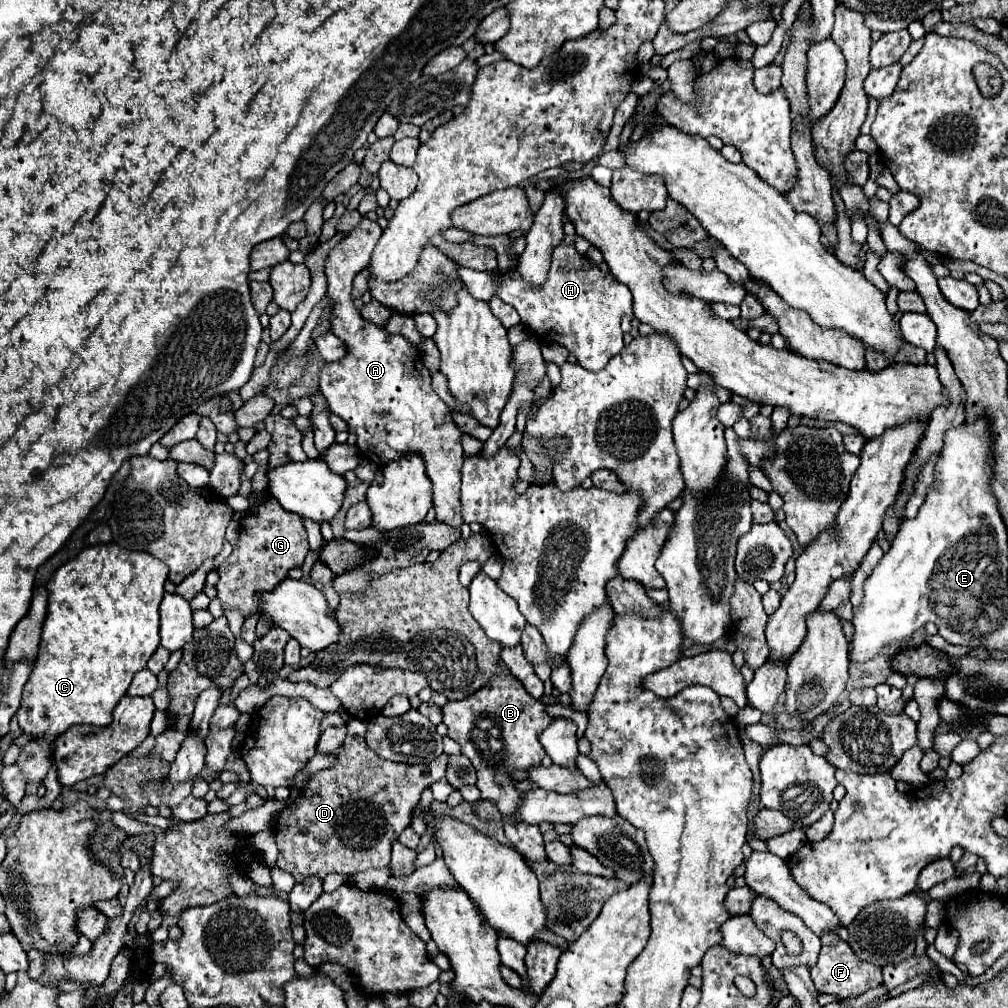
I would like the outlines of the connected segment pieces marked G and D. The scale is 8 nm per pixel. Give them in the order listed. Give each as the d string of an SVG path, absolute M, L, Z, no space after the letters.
M266 496L266 504L260 502L260 504L254 504L248 508L248 512L242 516L240 520L240 536L238 536L238 542L234 546L234 552L220 564L218 568L218 584L216 584L216 598L220 600L222 608L224 610L240 610L242 616L250 616L252 612L256 614L262 606L262 594L264 592L272 592L284 578L288 578L288 572L296 566L302 566L304 564L304 558L308 554L310 546L308 546L308 536L306 536L306 530L304 530L304 520L292 512L286 512L278 502L276 498L272 496Z
M352 718L336 764L313 774L304 792L280 812L274 826L280 850L278 868L292 874L296 882L308 876L324 878L332 872L352 876L370 868L386 868L392 842L410 826L412 808L420 794L446 772L444 758L448 762L448 754L438 756L430 768L382 760L366 746L364 732L366 722Z

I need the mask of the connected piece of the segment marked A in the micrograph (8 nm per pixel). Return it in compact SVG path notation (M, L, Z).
M362 216L360 224L348 232L326 258L328 296L336 300L330 312L332 332L344 340L348 352L342 360L324 364L320 370L320 390L334 414L348 422L348 432L358 436L362 456L378 468L396 462L406 454L418 454L426 464L426 474L432 480L432 506L436 520L460 528L460 466L462 466L462 432L450 416L450 408L434 394L430 372L422 364L420 352L400 334L390 334L384 328L364 320L356 312L350 298L354 276L370 262L372 250L382 236L378 222Z

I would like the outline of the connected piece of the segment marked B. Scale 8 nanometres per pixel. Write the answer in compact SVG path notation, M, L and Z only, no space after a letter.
M508 668L502 674L496 674L488 686L482 686L476 694L448 702L444 708L444 724L448 726L448 736L456 740L462 748L462 754L470 758L472 766L476 768L478 782L476 786L482 792L482 798L494 800L502 814L514 814L516 802L520 794L510 780L510 772L520 768L528 768L540 764L544 758L544 748L538 740L540 732L552 724L552 716L546 712L546 706L532 698L522 684L510 676Z

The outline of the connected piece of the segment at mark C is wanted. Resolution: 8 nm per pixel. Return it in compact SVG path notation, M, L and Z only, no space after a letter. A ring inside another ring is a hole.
M114 542L110 544L96 544L96 546L88 546L84 548L76 558L68 560L64 566L60 566L50 582L48 582L48 616L46 616L46 622L44 622L44 628L42 628L42 642L40 642L40 648L38 648L38 656L36 656L36 662L34 662L34 670L24 686L24 692L22 692L22 704L20 704L20 710L18 710L18 722L20 722L20 728L24 734L30 734L36 742L44 742L48 748L52 746L52 742L56 740L56 736L60 736L62 732L66 732L70 726L76 726L76 724L92 724L92 726L108 726L112 722L112 712L116 708L116 704L120 702L120 698L126 694L134 674L142 668L146 668L146 662L148 658L156 652L156 648L160 646L160 632L158 632L158 606L160 606L160 600L162 600L162 594L164 594L164 582L166 582L166 576L168 576L168 566L156 558L152 558L150 554L144 554L144 552L130 552L130 550L124 550L120 546L116 546Z

